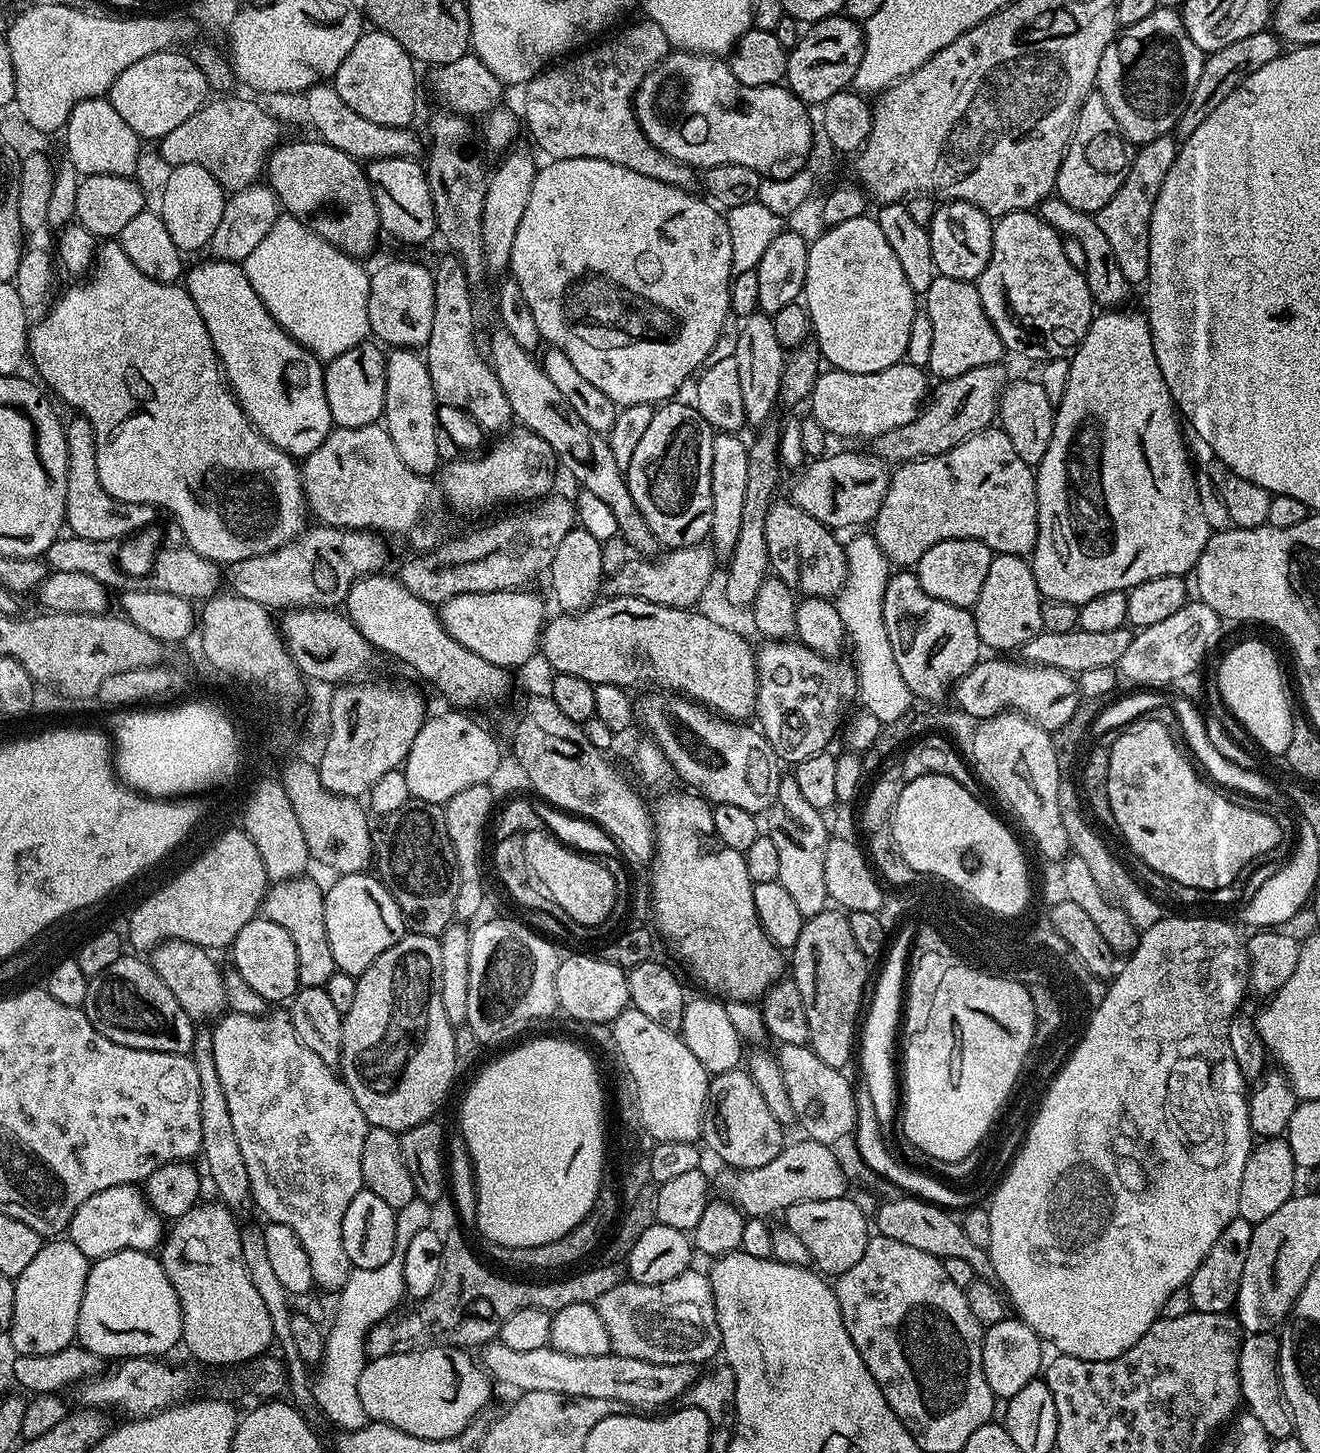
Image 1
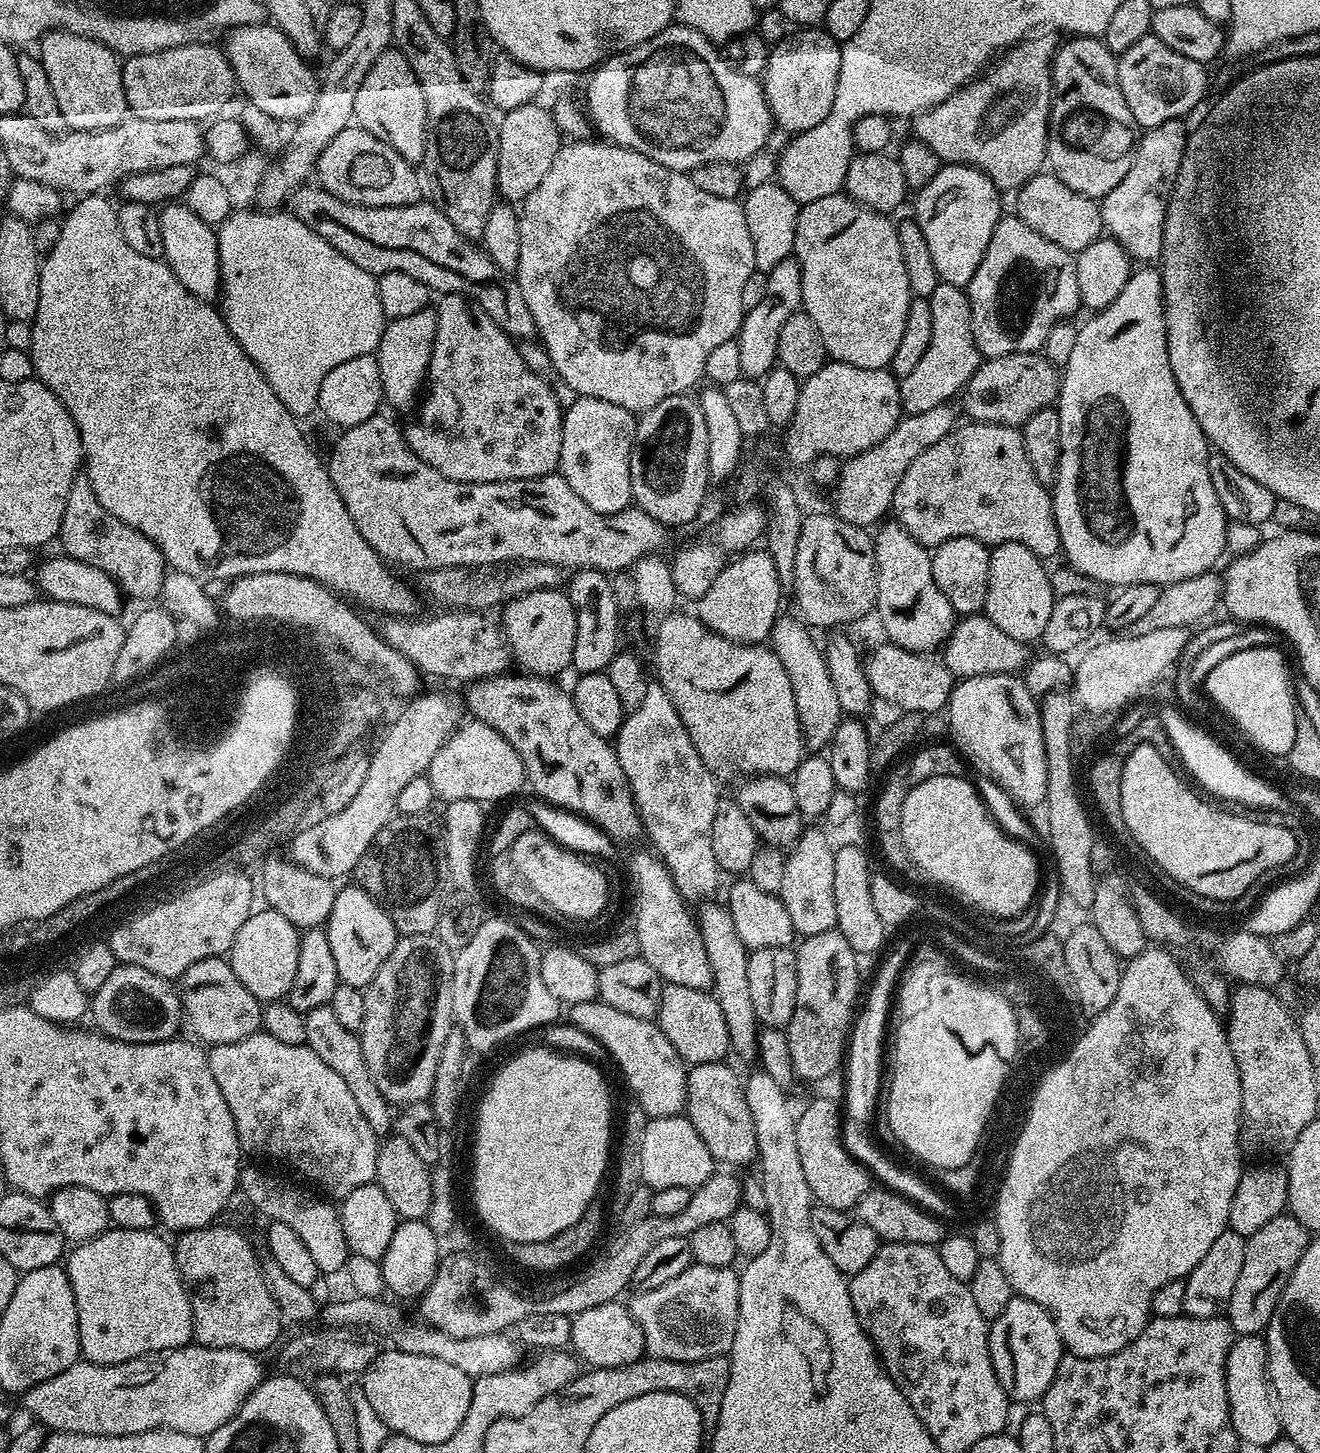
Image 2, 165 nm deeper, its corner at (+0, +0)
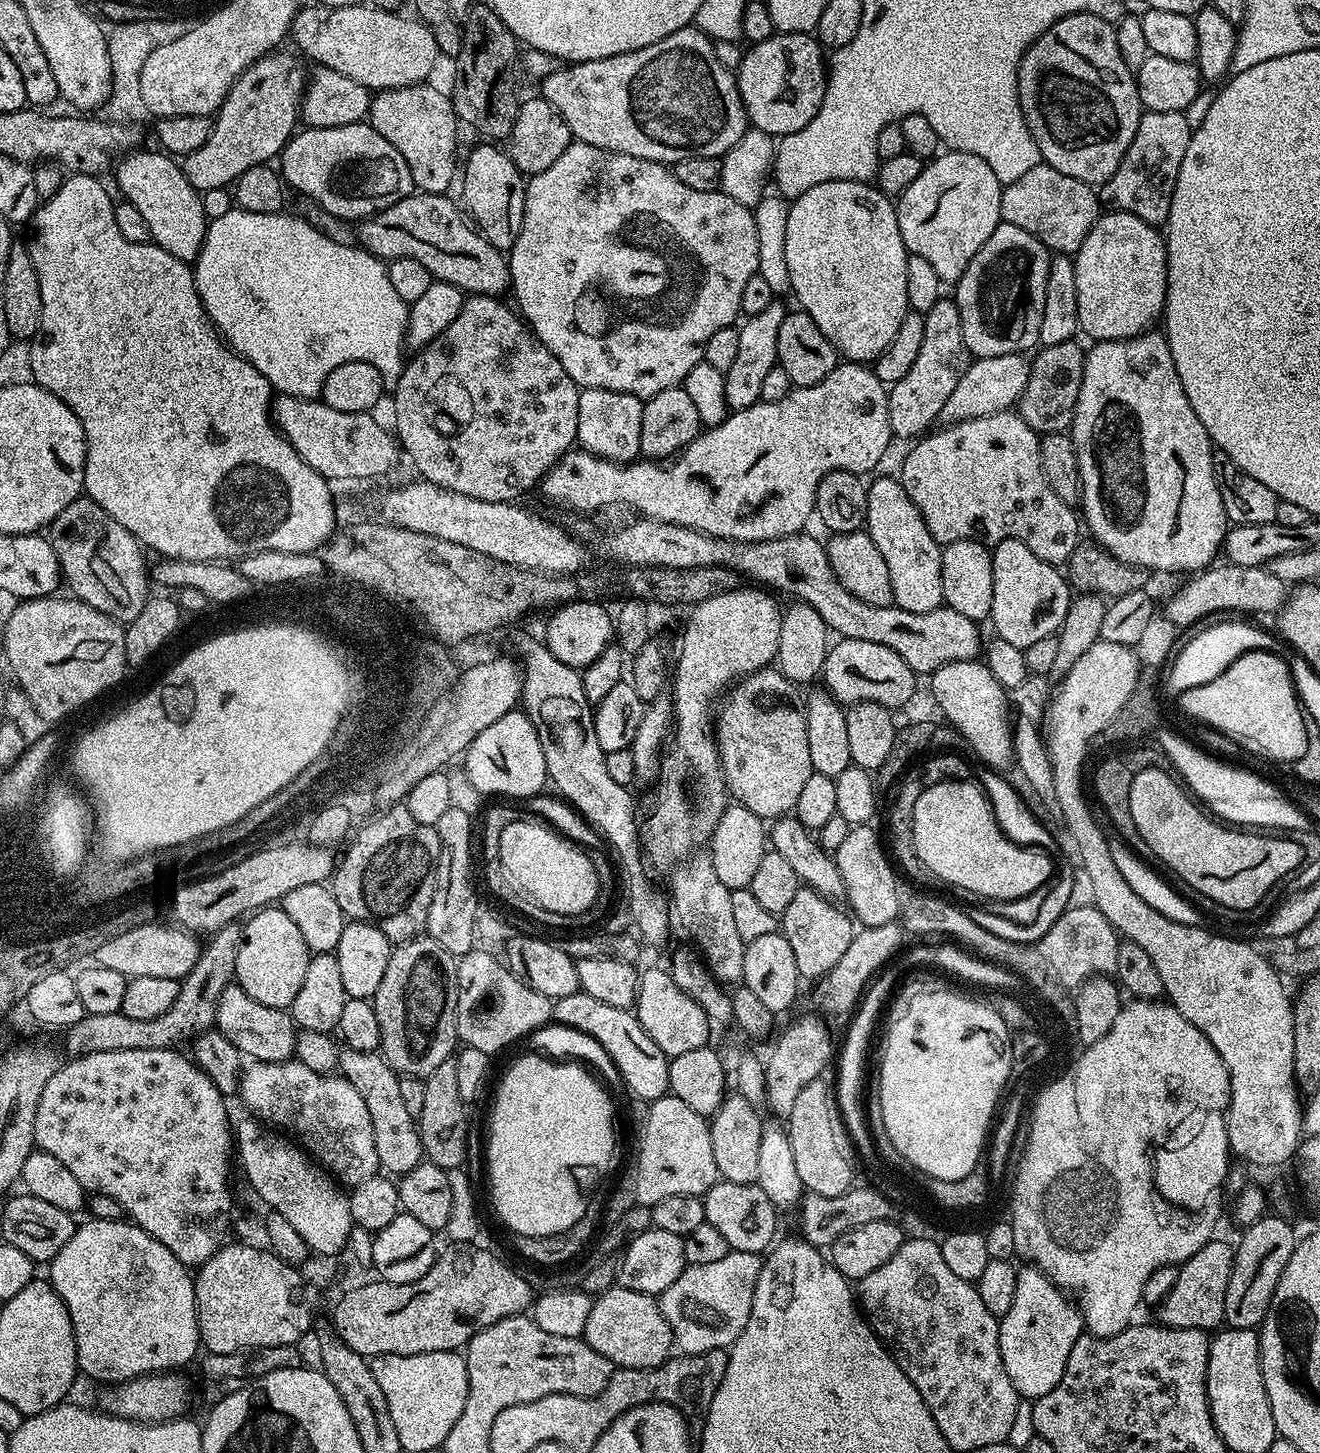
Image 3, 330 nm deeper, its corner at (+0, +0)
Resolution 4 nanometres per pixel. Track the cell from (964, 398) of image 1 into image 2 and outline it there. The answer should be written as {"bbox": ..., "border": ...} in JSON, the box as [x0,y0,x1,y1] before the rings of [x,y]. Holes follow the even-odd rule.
{"bbox":[962,352,1061,426],"border":[[[1015,352],[1005,356],[993,356],[985,359],[976,367],[976,373],[968,379],[962,393],[964,412],[969,421],[978,424],[1006,424],[1022,426],[1038,410],[1051,408],[1057,403],[1060,394],[1061,373],[1057,365],[1052,364],[1040,352]]]}

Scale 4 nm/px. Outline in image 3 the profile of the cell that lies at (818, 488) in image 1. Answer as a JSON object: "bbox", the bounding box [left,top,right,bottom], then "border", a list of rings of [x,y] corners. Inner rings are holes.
{"bbox":[938,352,1029,426],"border":[[[1019,352],[998,354],[994,358],[982,356],[973,359],[968,365],[966,374],[962,374],[962,382],[954,386],[950,398],[946,398],[946,403],[942,405],[938,417],[939,423],[947,426],[963,420],[992,416],[996,412],[1009,411],[1019,401],[1026,386],[1029,367],[1029,357]]]}

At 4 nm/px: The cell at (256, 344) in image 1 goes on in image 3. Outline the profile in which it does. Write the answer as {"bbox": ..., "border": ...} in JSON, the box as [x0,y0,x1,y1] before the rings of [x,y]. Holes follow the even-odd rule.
{"bbox":[115,150,210,261],"border":[[[133,150],[115,165],[116,184],[127,203],[132,204],[146,218],[150,226],[151,243],[174,254],[174,258],[195,261],[204,244],[210,220],[205,216],[201,193],[186,178],[183,167],[163,151]]]}

